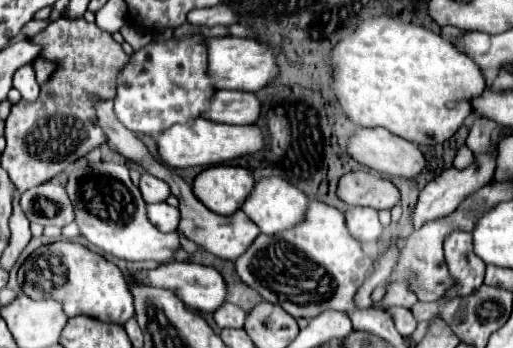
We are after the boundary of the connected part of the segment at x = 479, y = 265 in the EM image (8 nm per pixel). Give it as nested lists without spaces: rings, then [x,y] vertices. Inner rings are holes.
[[[455,230],[445,238],[445,260],[451,268],[451,276],[455,276],[459,288],[455,292],[447,292],[447,296],[469,294],[479,290],[483,284],[485,264],[471,252],[471,234],[463,230]]]

